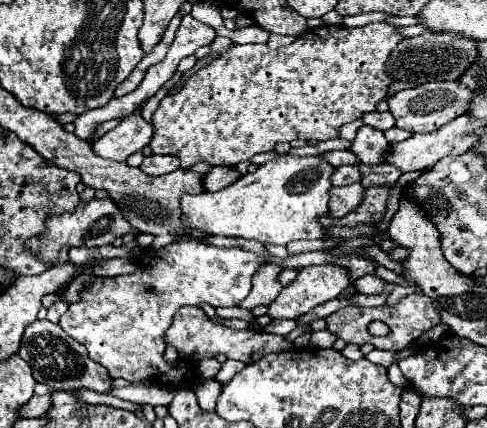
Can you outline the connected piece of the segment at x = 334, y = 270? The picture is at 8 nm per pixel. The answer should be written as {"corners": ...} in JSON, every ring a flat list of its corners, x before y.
{"corners":[[323,263,323,265,303,267,299,271,297,279,289,287,285,287,279,293,279,297,269,305,267,315,271,319,295,319,295,317,311,311,315,305,325,303,329,299,335,299,349,285,353,285,353,279,351,279,351,273,349,273,347,267,341,267,341,265,335,265,335,263]]}

